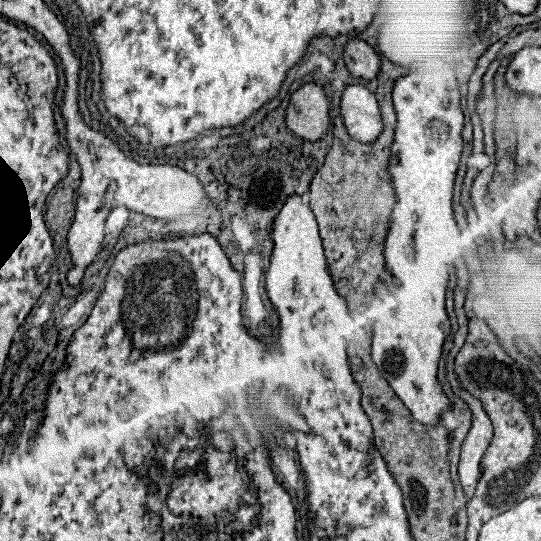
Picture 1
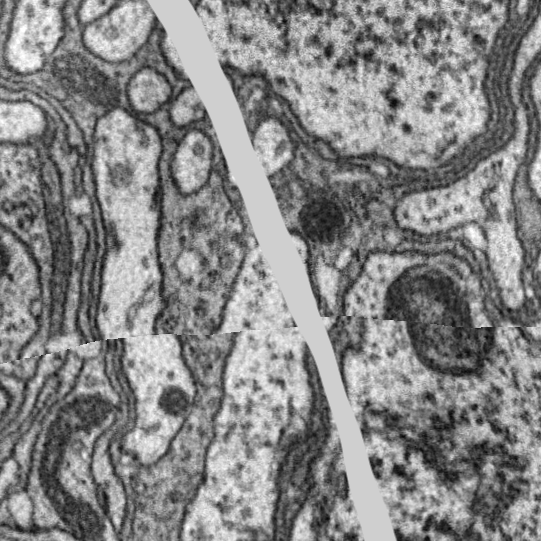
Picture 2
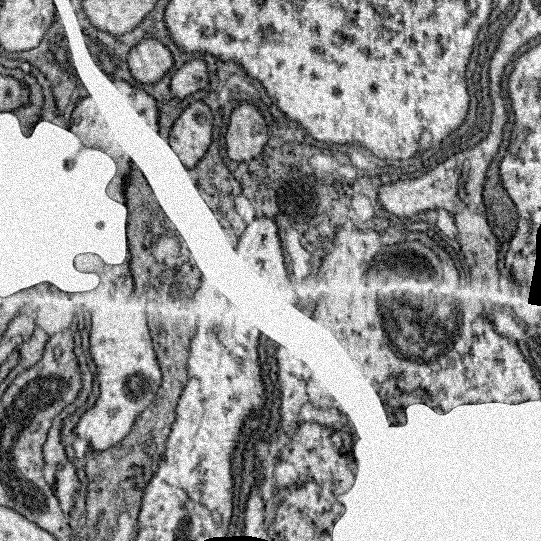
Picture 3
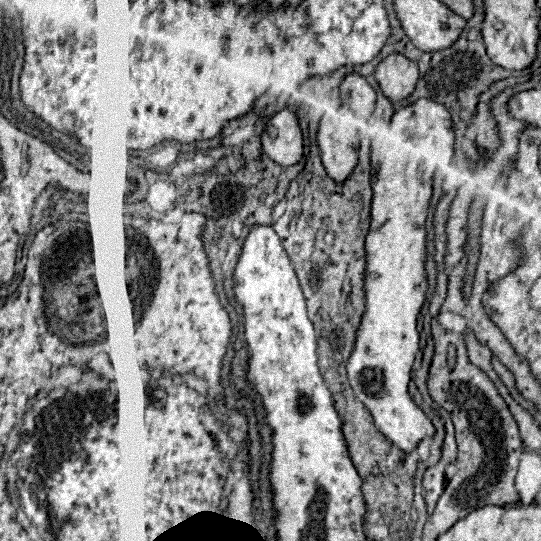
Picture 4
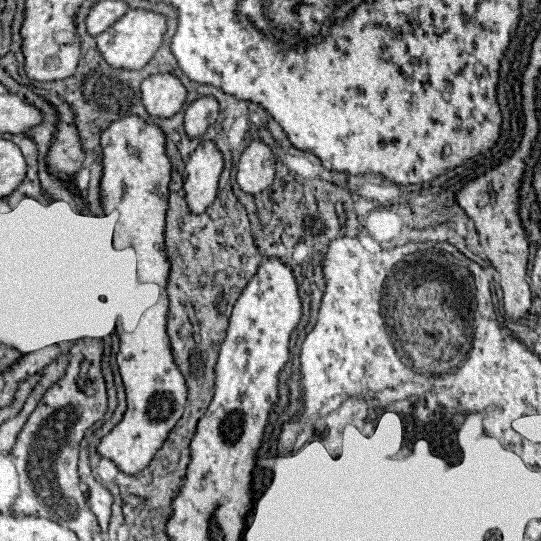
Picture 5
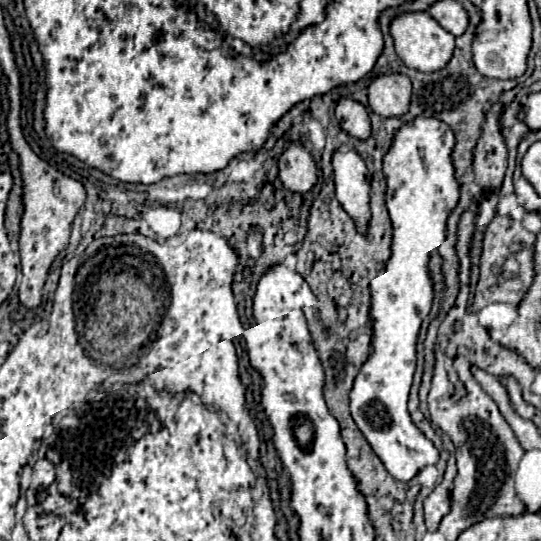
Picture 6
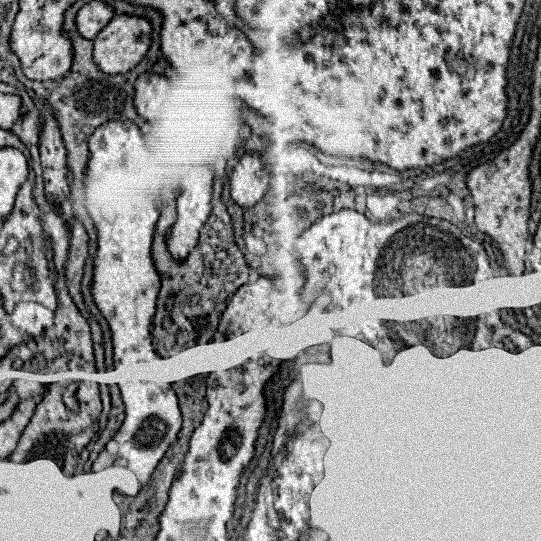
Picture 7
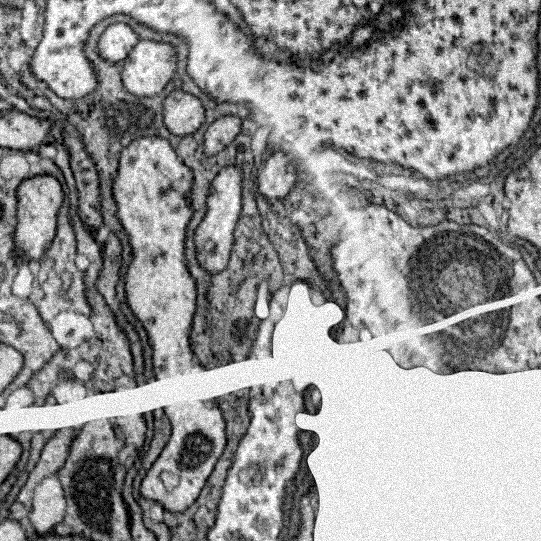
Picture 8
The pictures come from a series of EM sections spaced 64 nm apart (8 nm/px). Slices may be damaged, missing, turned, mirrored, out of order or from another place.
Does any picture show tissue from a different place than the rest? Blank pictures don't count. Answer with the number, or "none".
none

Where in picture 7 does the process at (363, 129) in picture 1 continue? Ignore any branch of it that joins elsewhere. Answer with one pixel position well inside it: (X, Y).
(196, 188)

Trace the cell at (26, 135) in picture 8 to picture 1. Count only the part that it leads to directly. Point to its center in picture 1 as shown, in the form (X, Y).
(539, 72)

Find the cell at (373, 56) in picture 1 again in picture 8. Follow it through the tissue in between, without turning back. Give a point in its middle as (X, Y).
(224, 130)

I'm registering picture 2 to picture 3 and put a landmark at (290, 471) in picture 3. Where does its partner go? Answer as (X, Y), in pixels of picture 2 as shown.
(332, 481)

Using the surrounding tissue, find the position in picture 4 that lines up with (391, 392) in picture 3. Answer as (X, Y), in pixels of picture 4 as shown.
(104, 379)

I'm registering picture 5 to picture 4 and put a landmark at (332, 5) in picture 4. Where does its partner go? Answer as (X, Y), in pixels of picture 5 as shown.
(235, 23)

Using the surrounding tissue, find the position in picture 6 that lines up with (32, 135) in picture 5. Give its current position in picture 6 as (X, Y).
(517, 131)

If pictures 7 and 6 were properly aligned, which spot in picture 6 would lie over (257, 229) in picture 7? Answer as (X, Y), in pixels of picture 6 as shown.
(293, 222)

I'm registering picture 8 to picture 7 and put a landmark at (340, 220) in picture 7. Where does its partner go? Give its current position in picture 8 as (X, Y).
(369, 217)

